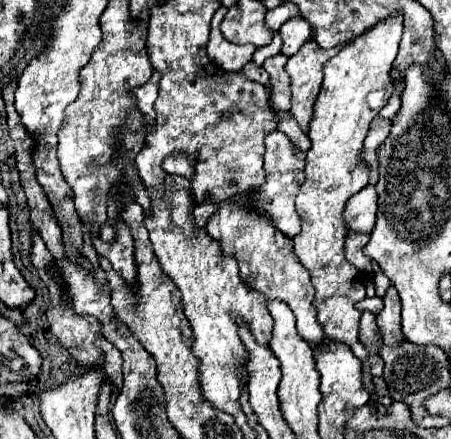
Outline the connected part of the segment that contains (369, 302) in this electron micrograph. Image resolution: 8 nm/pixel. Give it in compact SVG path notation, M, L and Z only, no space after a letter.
M375 296L375 298L365 298L365 300L357 302L355 306L357 306L357 310L361 310L361 312L369 310L369 312L373 312L373 314L379 314L383 309L383 300L377 296Z

